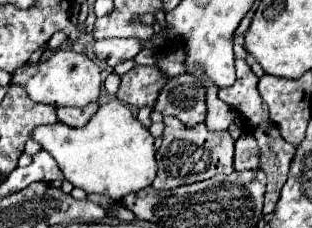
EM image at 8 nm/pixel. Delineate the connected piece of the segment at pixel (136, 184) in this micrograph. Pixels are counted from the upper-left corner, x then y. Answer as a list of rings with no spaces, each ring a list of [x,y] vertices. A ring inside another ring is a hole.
[[[110,101],[100,105],[86,127],[74,129],[62,123],[40,125],[32,139],[38,141],[56,161],[64,177],[86,193],[106,195],[114,201],[152,185],[156,177],[156,147],[152,133],[132,115],[128,105]]]

